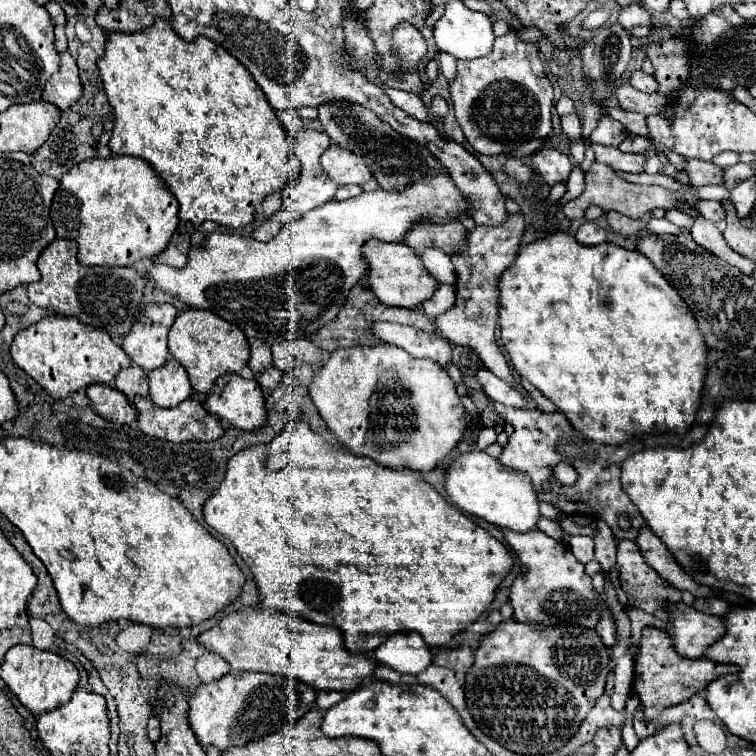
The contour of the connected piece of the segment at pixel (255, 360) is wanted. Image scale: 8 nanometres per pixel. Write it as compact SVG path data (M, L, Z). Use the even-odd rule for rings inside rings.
M254 339L252 347L250 347L250 361L248 361L250 369L254 373L262 371L262 367L270 367L272 365L272 353L270 353L270 345L264 343L262 339Z

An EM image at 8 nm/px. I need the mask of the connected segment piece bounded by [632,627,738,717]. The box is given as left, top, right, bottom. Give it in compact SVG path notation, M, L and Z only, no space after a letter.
M656 627L642 629L642 639L640 639L638 655L634 661L636 663L634 663L632 691L640 699L640 709L646 717L656 717L664 707L678 705L678 703L690 699L694 693L706 689L706 685L710 681L714 681L718 675L738 671L736 665L722 665L722 663L718 665L718 663L712 663L704 657L700 657L700 659L680 657L674 651L668 633L662 629L656 629Z

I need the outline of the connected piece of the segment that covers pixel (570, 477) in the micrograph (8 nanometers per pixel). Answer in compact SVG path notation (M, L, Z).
M558 463L554 467L554 477L557 481L560 481L562 485L572 485L576 482L578 475L576 475L576 469L572 465L566 465L566 463Z

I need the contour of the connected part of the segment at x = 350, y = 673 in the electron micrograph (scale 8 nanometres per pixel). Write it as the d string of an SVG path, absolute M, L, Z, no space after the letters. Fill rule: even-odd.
M242 607L238 611L232 611L222 617L210 631L198 635L198 643L204 645L208 651L214 651L222 655L232 671L264 671L284 677L300 679L314 689L322 691L352 691L356 685L374 673L376 661L370 661L366 655L350 655L342 647L342 633L336 627L322 627L318 623L308 623L302 617L294 617L288 613L274 613L274 611L262 611L258 607Z

